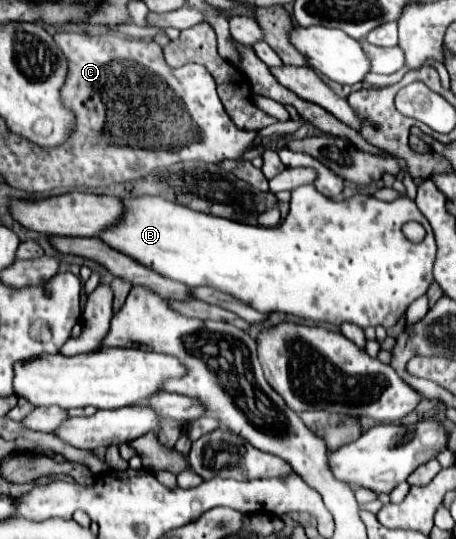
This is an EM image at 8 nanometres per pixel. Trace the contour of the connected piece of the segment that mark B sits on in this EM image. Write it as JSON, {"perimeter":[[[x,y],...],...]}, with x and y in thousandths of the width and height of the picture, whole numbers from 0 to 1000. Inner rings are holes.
{"perimeter":[[[658,343],[649,351],[640,351],[640,369],[636,369],[636,395],[627,399],[627,406],[618,410],[618,417],[605,421],[575,421],[575,417],[535,417],[522,410],[504,410],[491,403],[469,403],[469,399],[452,399],[425,388],[412,388],[404,380],[390,380],[382,373],[355,369],[355,365],[298,365],[298,369],[272,369],[276,384],[285,388],[285,395],[276,395],[276,410],[268,410],[268,417],[259,417],[259,425],[241,425],[241,432],[224,432],[224,447],[250,455],[263,469],[276,469],[285,477],[294,477],[298,484],[311,484],[311,492],[338,499],[342,506],[355,506],[382,521],[408,525],[412,532],[469,532],[482,536],[491,544],[504,544],[509,551],[522,551],[526,558],[539,558],[548,570],[575,577],[575,581],[627,581],[627,584],[649,584],[658,592],[680,592],[693,599],[728,599],[728,603],[750,603],[750,599],[776,599],[789,610],[803,607],[829,607],[838,603],[842,610],[864,607],[877,588],[890,581],[895,566],[904,558],[912,558],[917,551],[934,547],[952,514],[947,514],[947,495],[956,484],[956,443],[947,432],[943,414],[934,410],[934,403],[921,395],[921,388],[912,384],[912,377],[895,365],[868,369],[860,377],[846,373],[829,373],[816,362],[776,362],[759,373],[728,373],[719,365],[706,365],[706,358],[689,347],[689,343]],[[895,410],[917,410],[930,417],[934,425],[934,440],[921,451],[904,451],[886,440],[882,432],[882,417]]]}

